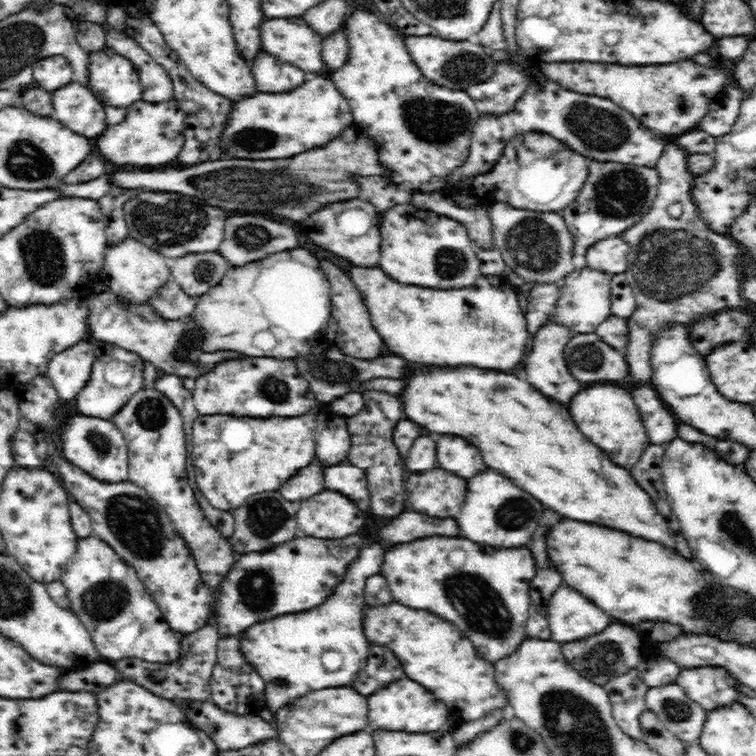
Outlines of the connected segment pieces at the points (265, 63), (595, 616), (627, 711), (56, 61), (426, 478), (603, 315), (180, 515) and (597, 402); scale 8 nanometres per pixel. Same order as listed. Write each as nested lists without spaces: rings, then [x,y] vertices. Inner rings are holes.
[[[260,48],[258,54],[255,54],[249,63],[258,80],[260,92],[282,92],[282,90],[294,88],[304,80],[304,76],[308,76],[300,68],[280,60],[264,48]]]
[[[558,588],[551,596],[549,627],[551,639],[562,644],[582,640],[604,632],[612,618],[596,608],[574,588]]]
[[[636,670],[612,678],[603,685],[610,697],[611,712],[617,725],[627,734],[641,738],[642,733],[638,723],[638,716],[644,710],[645,696],[649,686],[644,684]]]
[[[49,56],[40,60],[33,70],[34,84],[50,92],[74,81],[72,65],[63,56]]]
[[[434,468],[420,474],[406,475],[406,502],[412,510],[424,512],[436,518],[454,516],[458,518],[468,492],[468,480],[448,470]],[[456,500],[456,502],[454,502]]]
[[[580,263],[562,278],[555,318],[577,333],[594,332],[612,314],[612,275],[586,263]]]
[[[142,389],[120,409],[114,413],[112,422],[123,434],[123,439],[128,446],[129,454],[129,477],[130,481],[144,488],[152,498],[168,513],[176,532],[187,543],[188,550],[192,555],[195,567],[200,574],[200,581],[204,588],[208,589],[212,596],[212,604],[209,605],[209,616],[207,622],[214,627],[218,627],[221,617],[220,604],[223,595],[223,585],[227,582],[232,568],[235,568],[239,558],[230,538],[225,537],[219,530],[206,518],[202,506],[196,498],[192,488],[188,488],[188,468],[186,464],[190,461],[190,446],[186,446],[186,432],[182,424],[181,414],[176,410],[173,402],[156,389]]]
[[[589,384],[588,388],[582,388],[582,394],[576,394],[568,402],[570,416],[578,430],[598,448],[606,452],[606,456],[616,466],[632,466],[640,460],[640,456],[646,450],[646,432],[642,426],[640,411],[628,390],[616,388],[615,385]]]

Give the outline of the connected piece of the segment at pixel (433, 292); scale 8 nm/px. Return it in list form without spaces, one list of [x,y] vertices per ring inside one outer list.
[[[378,267],[356,268],[352,278],[360,284],[364,298],[368,300],[376,330],[384,336],[384,342],[394,350],[402,352],[408,360],[418,362],[442,362],[442,364],[472,364],[478,368],[492,370],[514,370],[523,364],[531,331],[528,328],[527,313],[519,303],[515,287],[504,274],[489,275],[481,273],[469,287],[450,290],[402,286],[388,278]]]

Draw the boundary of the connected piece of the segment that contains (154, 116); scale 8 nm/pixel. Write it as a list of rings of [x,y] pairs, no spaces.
[[[143,99],[128,107],[127,122],[120,127],[110,127],[98,138],[98,150],[104,152],[106,159],[110,158],[116,164],[130,164],[138,168],[162,167],[166,162],[178,162],[180,152],[186,144],[185,113],[172,100],[161,103],[149,103]]]

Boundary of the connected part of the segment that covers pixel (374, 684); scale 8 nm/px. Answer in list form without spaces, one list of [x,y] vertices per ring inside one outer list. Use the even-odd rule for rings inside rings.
[[[371,642],[368,663],[360,674],[364,676],[358,676],[358,680],[354,680],[354,688],[364,696],[370,696],[380,688],[388,686],[390,682],[396,682],[406,676],[402,662],[393,649],[388,644],[376,642]]]

